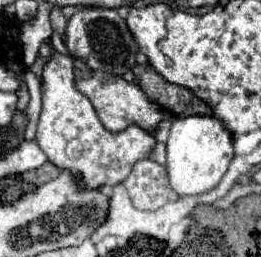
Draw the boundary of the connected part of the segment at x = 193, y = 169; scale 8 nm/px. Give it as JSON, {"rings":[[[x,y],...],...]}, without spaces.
{"rings":[[[175,117],[167,137],[167,173],[177,197],[203,195],[219,185],[233,159],[233,139],[215,117]]]}

